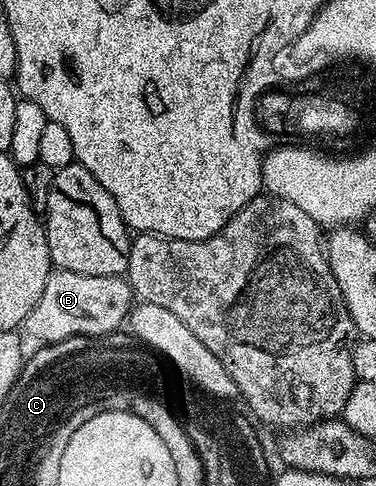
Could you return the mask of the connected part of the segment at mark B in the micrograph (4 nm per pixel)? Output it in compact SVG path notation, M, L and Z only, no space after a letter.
M53 269L47 278L42 298L24 323L39 343L52 343L71 336L97 336L121 327L134 307L132 285L124 276L87 276Z

